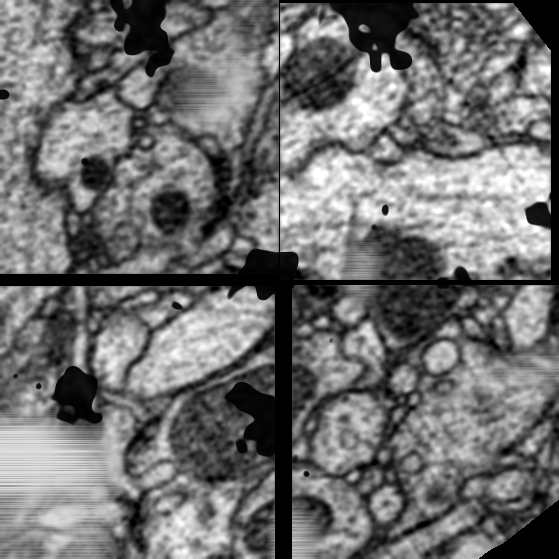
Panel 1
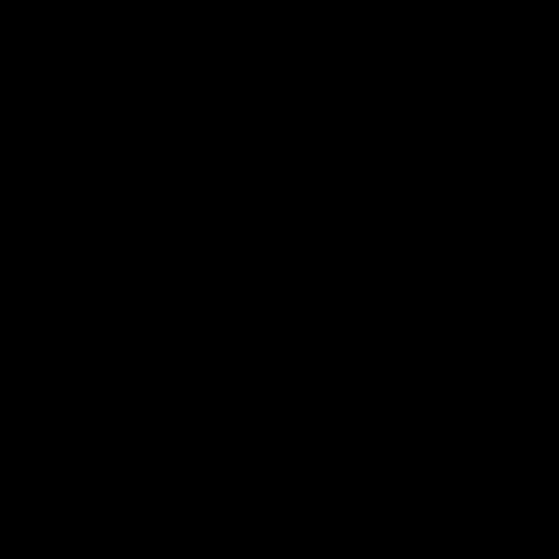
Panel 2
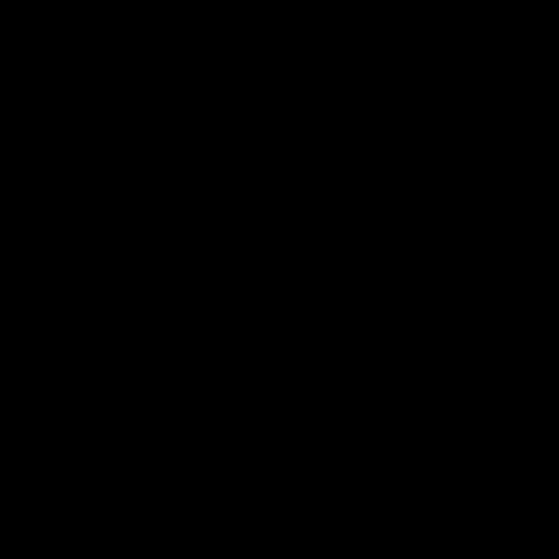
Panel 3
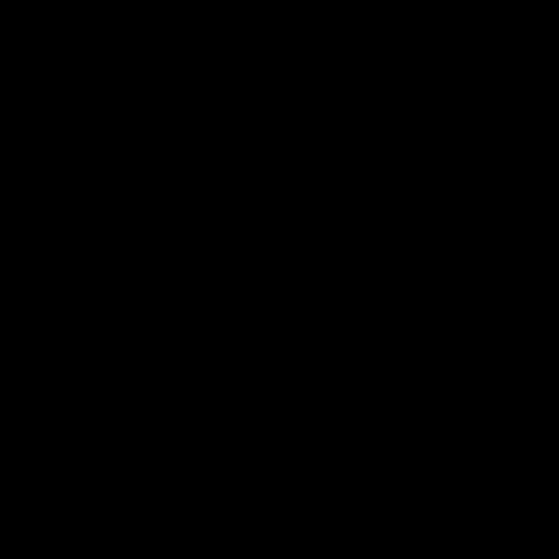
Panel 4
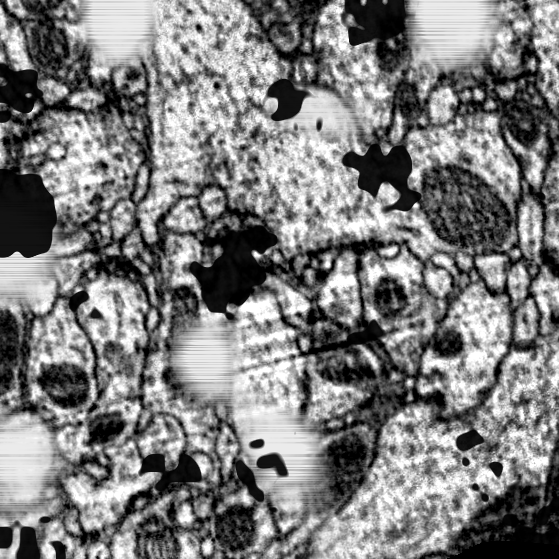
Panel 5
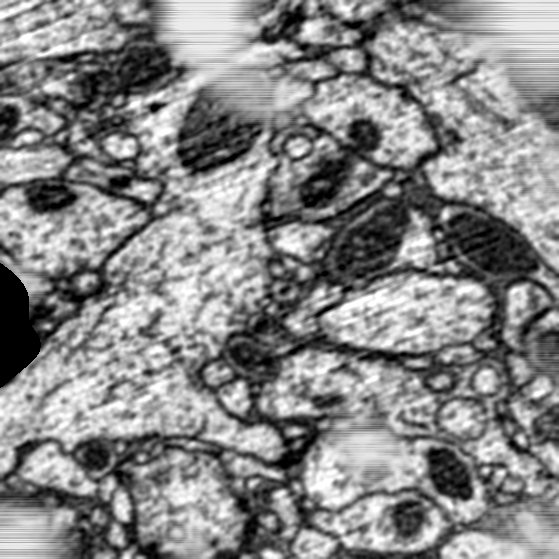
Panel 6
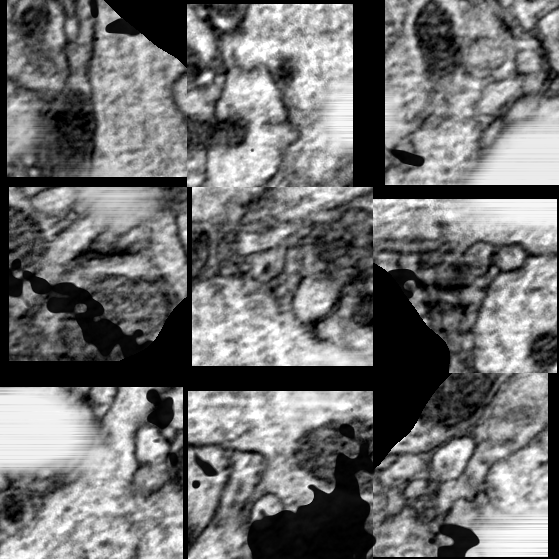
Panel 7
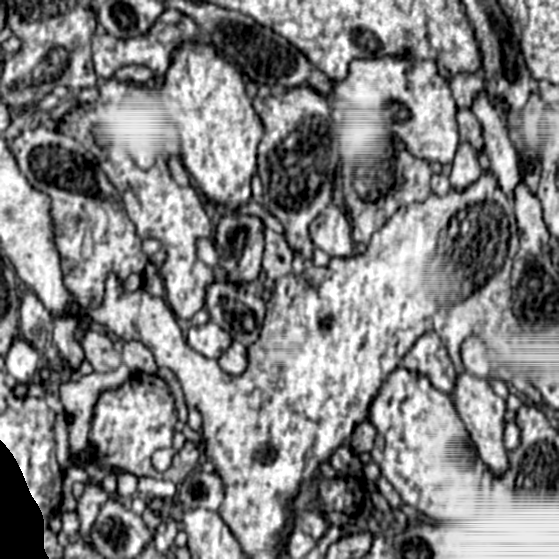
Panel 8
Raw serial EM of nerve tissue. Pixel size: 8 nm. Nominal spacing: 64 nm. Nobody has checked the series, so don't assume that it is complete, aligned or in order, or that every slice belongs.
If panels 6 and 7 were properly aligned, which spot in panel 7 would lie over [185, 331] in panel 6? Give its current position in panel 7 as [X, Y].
[165, 524]

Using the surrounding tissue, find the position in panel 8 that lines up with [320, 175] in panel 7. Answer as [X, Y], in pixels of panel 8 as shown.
[477, 62]

